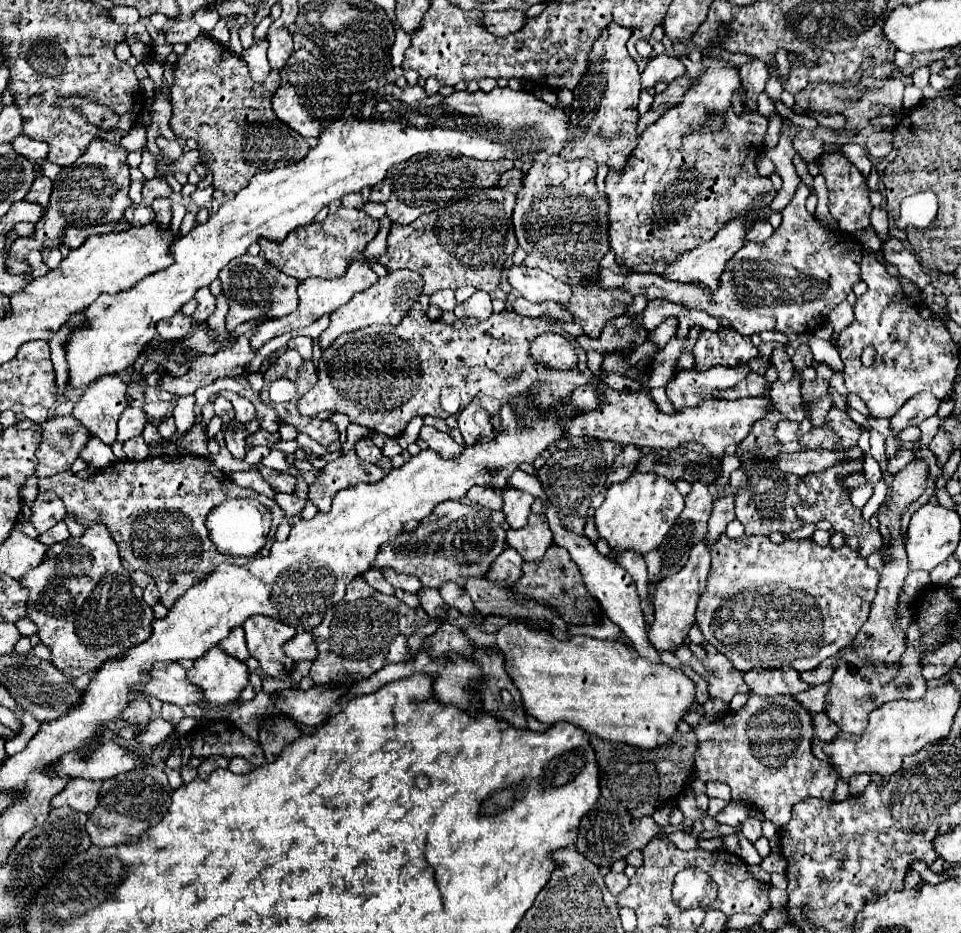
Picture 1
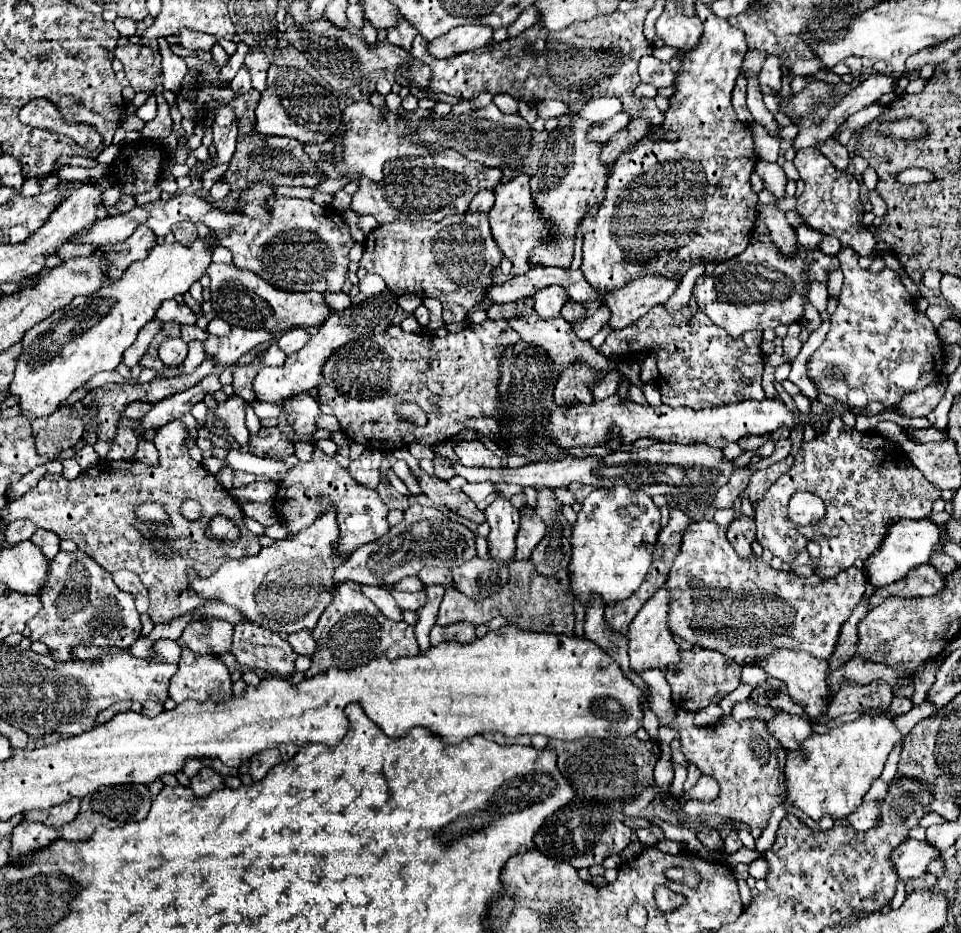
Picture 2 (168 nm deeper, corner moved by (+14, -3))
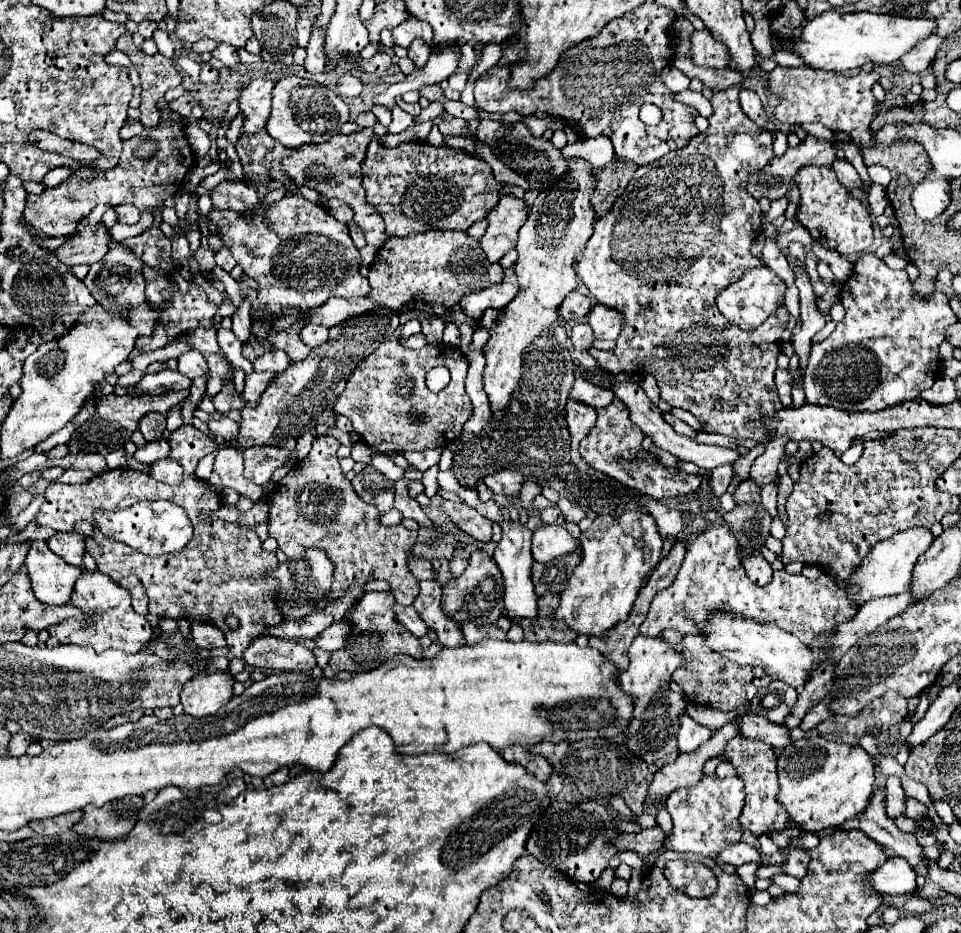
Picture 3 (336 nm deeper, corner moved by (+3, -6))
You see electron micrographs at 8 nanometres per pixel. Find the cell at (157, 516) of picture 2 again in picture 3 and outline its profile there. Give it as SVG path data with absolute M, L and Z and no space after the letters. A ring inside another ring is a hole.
M140 501L132 507L128 507L124 511L116 511L116 513L96 511L94 523L106 539L126 543L132 549L136 549L144 555L150 555L150 557L178 553L192 539L192 521L188 519L188 515L184 513L182 507L176 507L170 501Z

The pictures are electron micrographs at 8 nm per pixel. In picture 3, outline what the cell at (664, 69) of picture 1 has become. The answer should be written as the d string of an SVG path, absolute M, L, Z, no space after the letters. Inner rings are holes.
M668 65L668 69L664 69L662 79L664 79L666 87L668 87L670 91L674 91L674 93L686 91L688 85L690 85L690 79L688 79L684 73L680 73L680 69L676 69L674 65Z

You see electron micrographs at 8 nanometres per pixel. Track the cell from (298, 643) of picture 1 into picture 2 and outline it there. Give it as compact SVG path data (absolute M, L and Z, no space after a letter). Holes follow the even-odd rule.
M309 630L293 632L293 634L289 634L287 640L289 640L291 648L295 650L295 654L299 654L299 656L311 656L315 652L315 640L311 638Z

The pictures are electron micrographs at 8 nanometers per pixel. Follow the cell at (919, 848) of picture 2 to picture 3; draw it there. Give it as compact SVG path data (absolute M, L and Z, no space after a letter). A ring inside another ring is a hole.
M894 857L868 875L868 885L880 895L912 893L916 889L916 873L906 859Z

